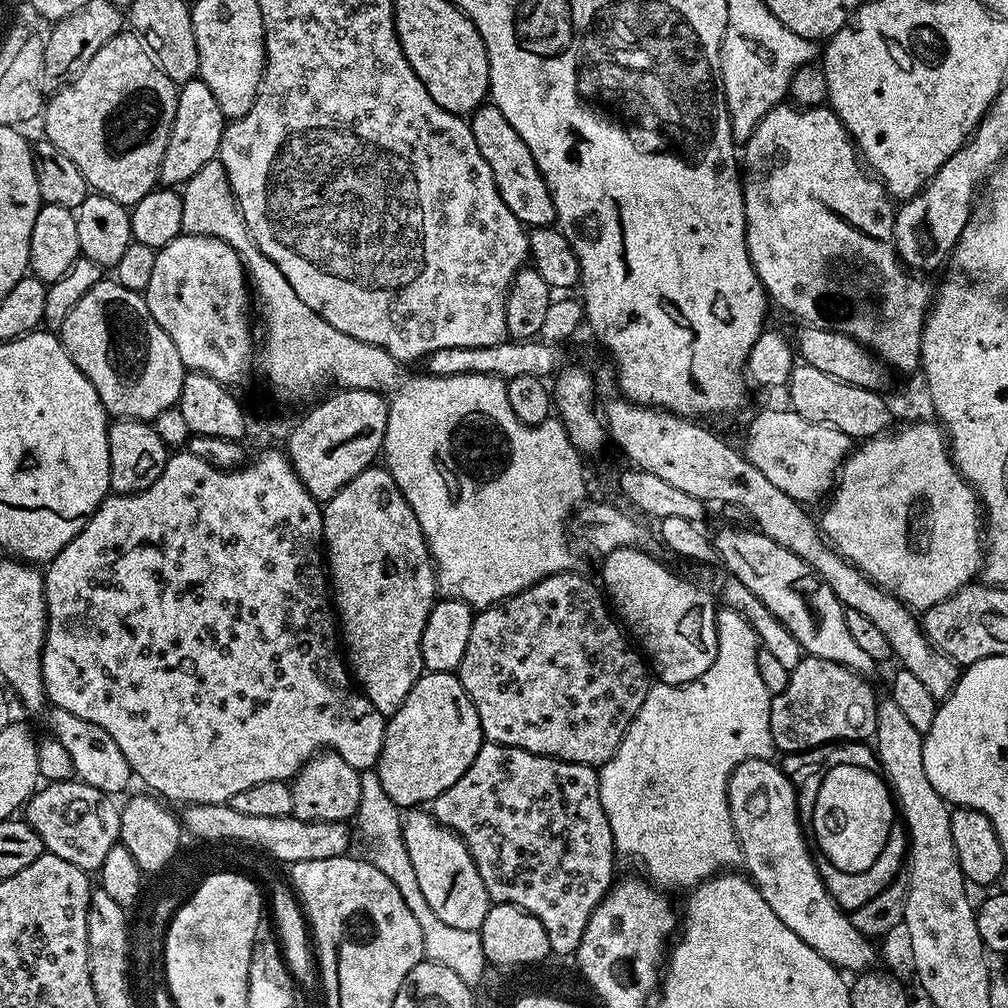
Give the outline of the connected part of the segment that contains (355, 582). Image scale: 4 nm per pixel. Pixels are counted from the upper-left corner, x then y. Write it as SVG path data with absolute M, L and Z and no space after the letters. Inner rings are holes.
M373 466L362 470L362 474L350 478L350 482L346 482L346 486L342 486L342 490L338 490L338 494L334 494L334 498L330 498L323 505L322 511L324 513L323 547L326 549L326 568L330 573L330 592L334 597L334 612L338 617L339 631L342 633L342 648L346 653L346 663L364 697L371 702L374 710L378 710L387 718L396 713L398 706L402 706L402 702L406 702L406 694L410 694L414 682L418 682L418 678L426 671L420 647L422 646L422 630L426 630L426 618L430 618L432 605L438 599L436 565L432 563L432 555L428 553L428 543L424 541L424 535L418 526L418 518L414 518L414 510L410 510L410 502L406 502L402 490L398 490L398 482L388 473L387 467Z

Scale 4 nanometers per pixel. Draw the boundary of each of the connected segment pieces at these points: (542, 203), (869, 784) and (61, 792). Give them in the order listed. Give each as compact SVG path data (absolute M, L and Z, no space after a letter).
M485 102L471 113L470 123L474 142L478 142L478 150L482 150L482 158L486 158L490 174L494 174L494 186L498 194L502 194L502 202L510 206L510 214L529 229L549 227L557 219L552 191L538 170L538 162L534 162L534 154L530 154L530 146L526 146L518 130L506 122L506 114L502 114L495 104Z
M834 766L824 774L821 789L818 790L818 794L812 801L810 832L811 835L816 835L815 847L822 854L826 854L826 858L830 858L830 862L834 862L834 866L838 866L838 870L847 872L870 870L870 866L874 866L878 854L882 854L882 846L886 846L886 838L893 835L892 812L894 816L894 797L887 783L875 771L858 766Z
M73 778L57 784L45 783L33 792L26 805L28 825L42 838L45 849L58 858L66 858L89 874L99 873L106 854L120 843L120 809L107 792Z

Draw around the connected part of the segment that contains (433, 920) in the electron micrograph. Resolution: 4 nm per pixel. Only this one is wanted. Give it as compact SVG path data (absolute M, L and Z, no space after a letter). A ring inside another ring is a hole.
M365 769L360 775L360 781L362 782L361 797L354 824L360 827L361 838L368 840L364 844L363 859L378 870L382 870L382 874L386 874L386 878L390 878L390 882L398 886L398 894L402 894L402 902L410 906L410 914L414 914L418 926L422 926L425 957L448 967L449 970L454 970L454 974L458 974L462 982L470 986L480 985L483 972L489 967L486 954L482 950L480 933L474 930L457 930L455 926L442 922L438 914L434 914L434 909L431 908L430 902L426 902L418 886L418 878L414 875L414 862L410 862L410 854L406 850L402 810L386 794L386 790L382 789L381 779L373 769Z

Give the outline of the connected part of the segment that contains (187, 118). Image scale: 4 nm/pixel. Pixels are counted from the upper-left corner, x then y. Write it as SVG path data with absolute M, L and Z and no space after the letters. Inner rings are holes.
M202 79L187 80L179 85L176 93L178 110L174 114L174 126L170 130L170 142L166 142L166 154L162 154L159 183L164 186L183 186L188 183L206 162L220 155L220 143L226 127L226 117L218 106L218 98L210 94L210 86Z

